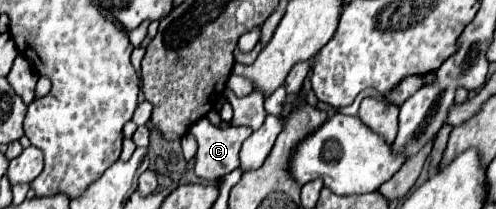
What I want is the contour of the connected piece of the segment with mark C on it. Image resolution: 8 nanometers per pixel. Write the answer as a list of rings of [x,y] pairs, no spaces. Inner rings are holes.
[[[206,117],[199,119],[190,128],[198,144],[195,174],[213,182],[239,168],[239,148],[251,132],[253,130],[247,126],[227,125],[220,129]]]

